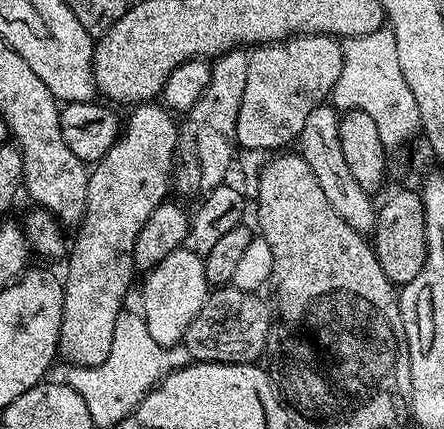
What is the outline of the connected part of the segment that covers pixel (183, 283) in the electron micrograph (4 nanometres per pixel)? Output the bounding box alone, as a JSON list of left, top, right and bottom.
[140,246,208,348]

